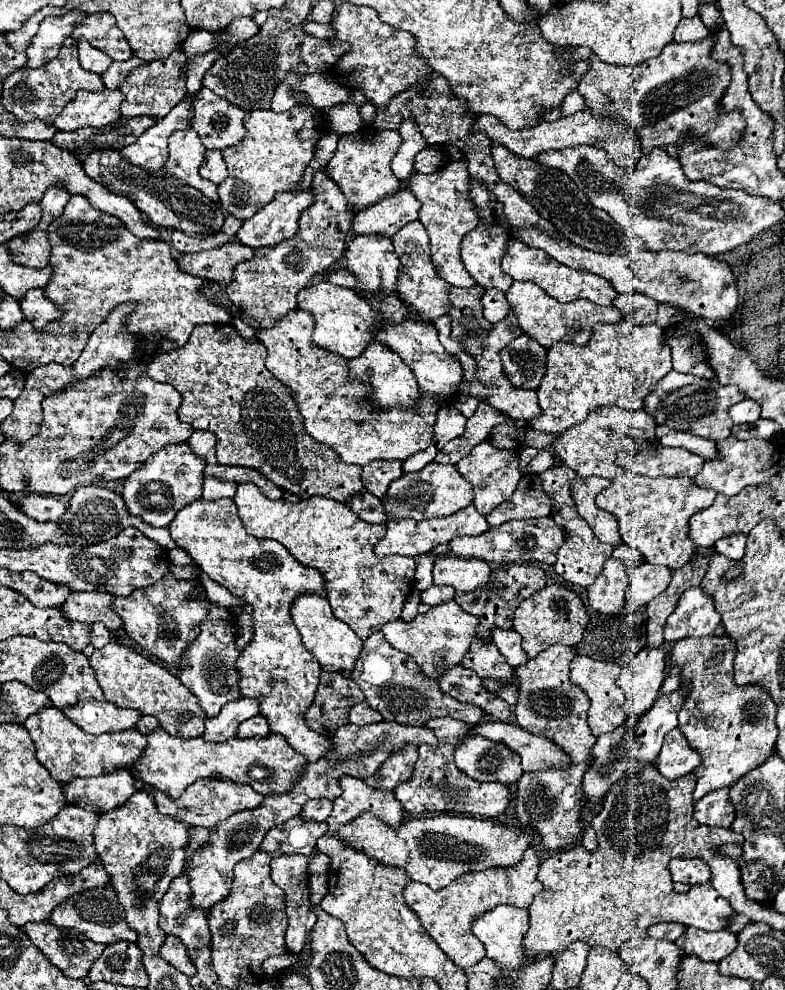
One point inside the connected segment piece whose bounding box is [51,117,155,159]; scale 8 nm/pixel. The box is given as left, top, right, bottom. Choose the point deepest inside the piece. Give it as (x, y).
(124, 132)

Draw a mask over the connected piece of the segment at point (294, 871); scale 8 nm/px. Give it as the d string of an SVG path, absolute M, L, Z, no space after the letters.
M279 855L271 859L271 879L285 891L285 905L287 905L287 915L289 915L289 929L285 935L287 949L293 953L299 953L307 941L307 935L311 933L313 925L317 923L315 913L311 911L309 903L309 873L307 865L315 855Z

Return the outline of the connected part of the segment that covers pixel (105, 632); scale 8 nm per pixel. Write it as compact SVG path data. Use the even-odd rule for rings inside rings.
M93 623L91 625L91 633L89 633L89 643L95 647L95 649L101 649L103 645L107 645L111 641L111 633L107 627L101 627L99 623Z

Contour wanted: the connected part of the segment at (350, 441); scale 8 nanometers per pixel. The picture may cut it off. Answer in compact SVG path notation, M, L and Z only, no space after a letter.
M293 311L287 313L275 327L271 329L259 329L257 337L261 343L265 343L269 355L267 355L267 369L291 389L293 401L299 407L299 413L305 419L305 431L319 443L331 447L345 463L355 463L355 465L367 465L375 459L399 459L405 461L409 455L423 451L429 445L429 437L433 433L433 423L435 423L435 413L441 405L445 405L445 397L433 397L421 391L421 407L413 409L391 409L389 413L377 413L369 403L365 403L365 393L369 389L359 383L351 381L347 373L347 359L341 359L341 355L327 353L319 349L317 345L311 343L311 333L313 333L313 317L307 311Z

